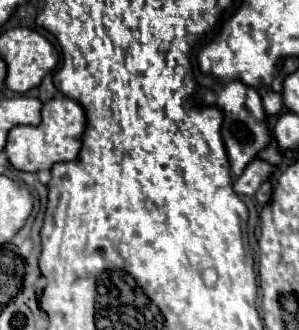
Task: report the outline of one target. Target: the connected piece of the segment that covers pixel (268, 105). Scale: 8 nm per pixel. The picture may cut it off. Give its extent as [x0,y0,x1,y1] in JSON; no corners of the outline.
[260,88,282,116]

